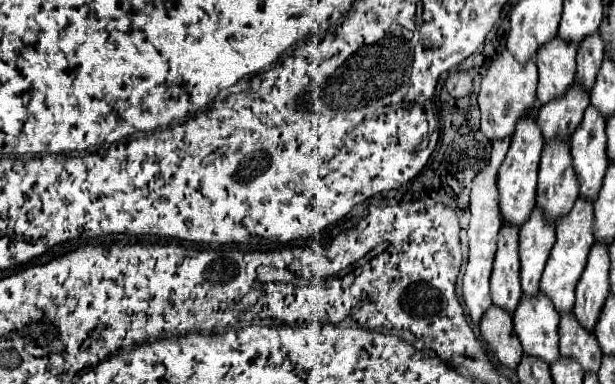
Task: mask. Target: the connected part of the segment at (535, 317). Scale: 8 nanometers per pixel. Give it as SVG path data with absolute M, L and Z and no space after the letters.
M539 291L535 299L521 295L519 307L513 313L515 333L527 355L539 355L551 363L559 357L559 313L551 307L551 299Z

